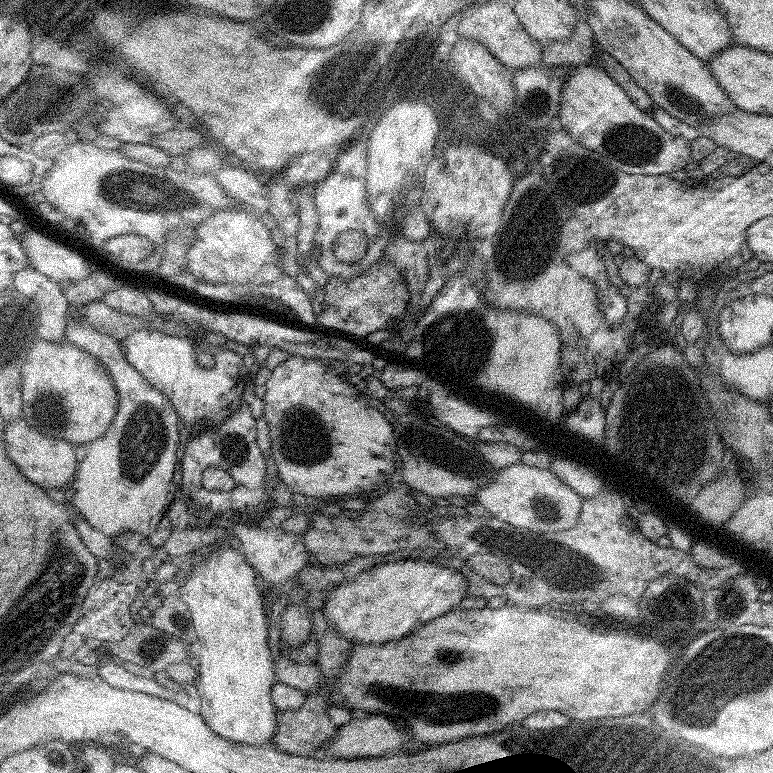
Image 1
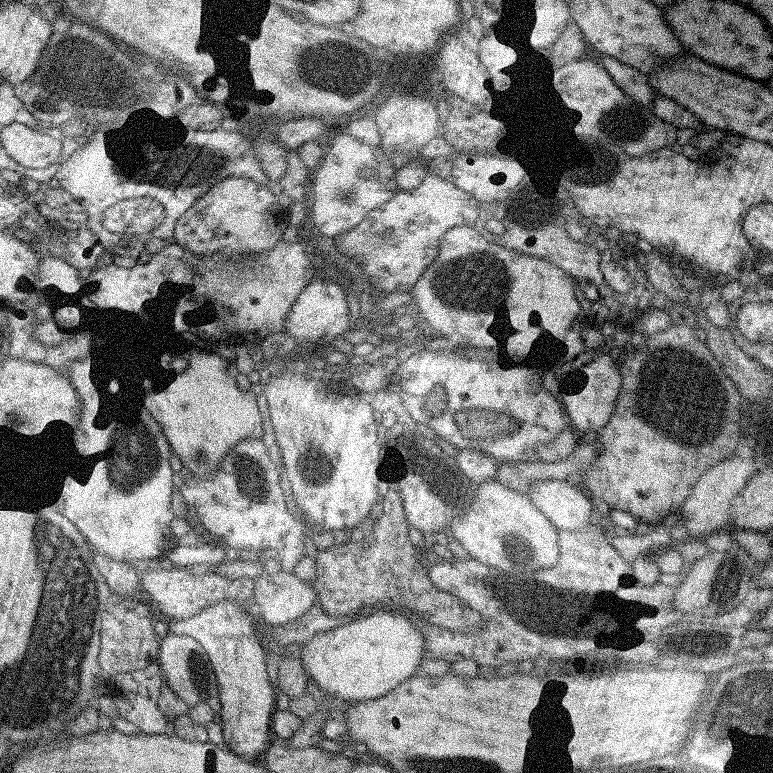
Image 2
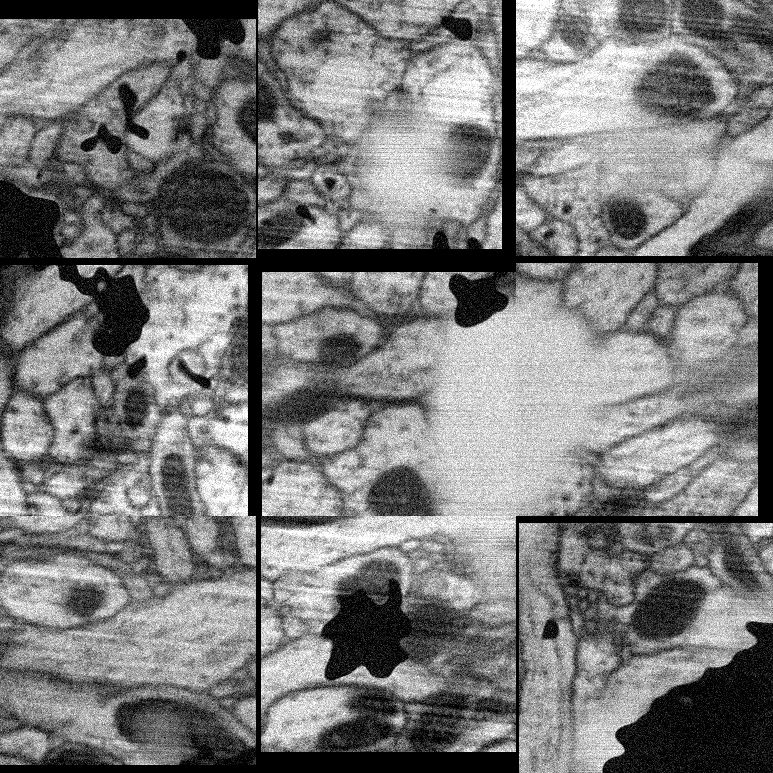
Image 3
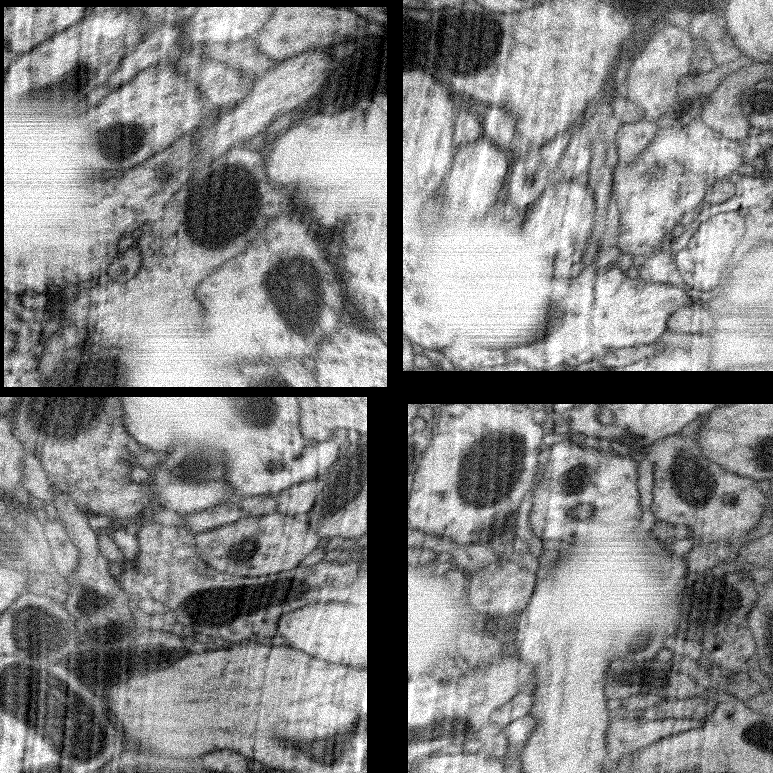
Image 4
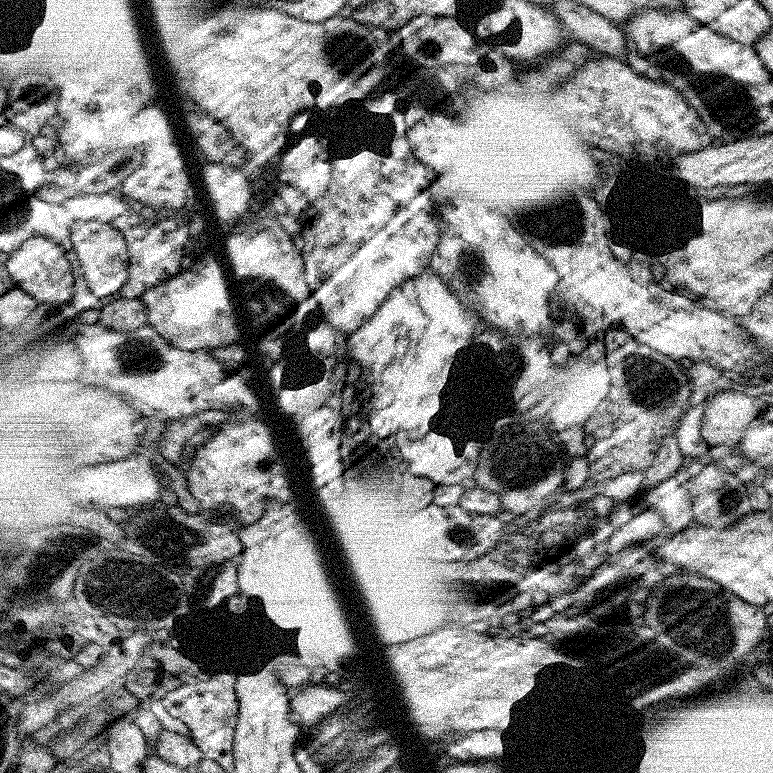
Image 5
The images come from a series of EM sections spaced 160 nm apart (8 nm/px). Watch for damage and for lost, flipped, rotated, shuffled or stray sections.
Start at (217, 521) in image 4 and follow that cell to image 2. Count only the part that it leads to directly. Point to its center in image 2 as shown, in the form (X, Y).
(565, 507)

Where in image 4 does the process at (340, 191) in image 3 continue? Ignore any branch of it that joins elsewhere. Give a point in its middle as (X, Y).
(296, 501)

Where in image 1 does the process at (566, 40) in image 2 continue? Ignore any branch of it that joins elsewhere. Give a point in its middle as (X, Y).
(581, 51)

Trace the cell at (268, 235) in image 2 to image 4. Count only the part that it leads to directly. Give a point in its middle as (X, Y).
(557, 234)

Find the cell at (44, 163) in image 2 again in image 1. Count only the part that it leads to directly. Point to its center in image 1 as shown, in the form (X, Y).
(15, 171)

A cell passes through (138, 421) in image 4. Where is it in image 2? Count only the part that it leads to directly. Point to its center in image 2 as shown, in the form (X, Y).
(588, 395)

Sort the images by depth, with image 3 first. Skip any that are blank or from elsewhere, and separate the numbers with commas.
3, 5, 4, 1, 2

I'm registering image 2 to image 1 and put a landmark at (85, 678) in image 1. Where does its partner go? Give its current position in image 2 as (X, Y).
(112, 723)

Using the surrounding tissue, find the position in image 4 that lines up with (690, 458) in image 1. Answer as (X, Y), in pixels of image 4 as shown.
(31, 425)

